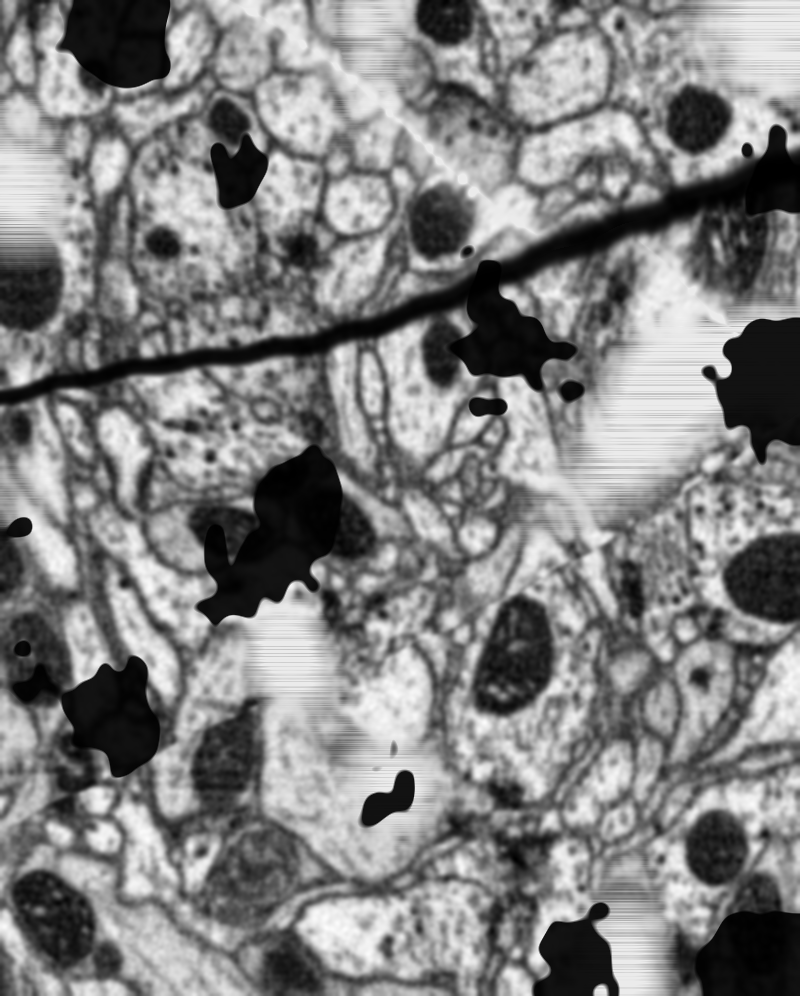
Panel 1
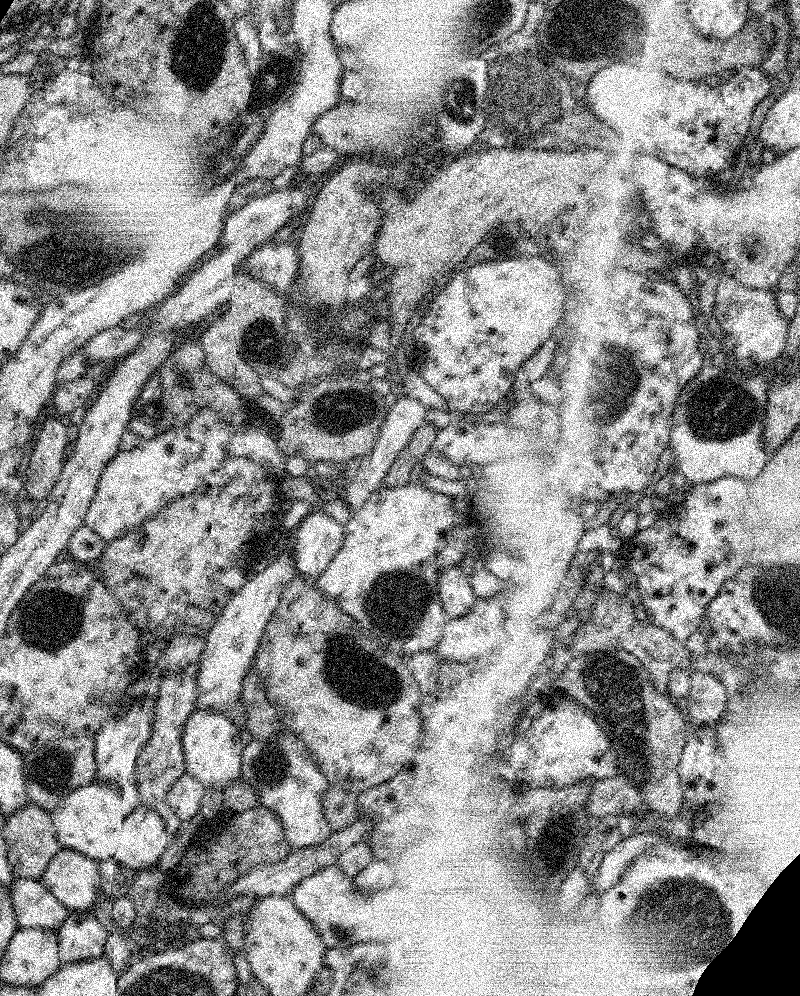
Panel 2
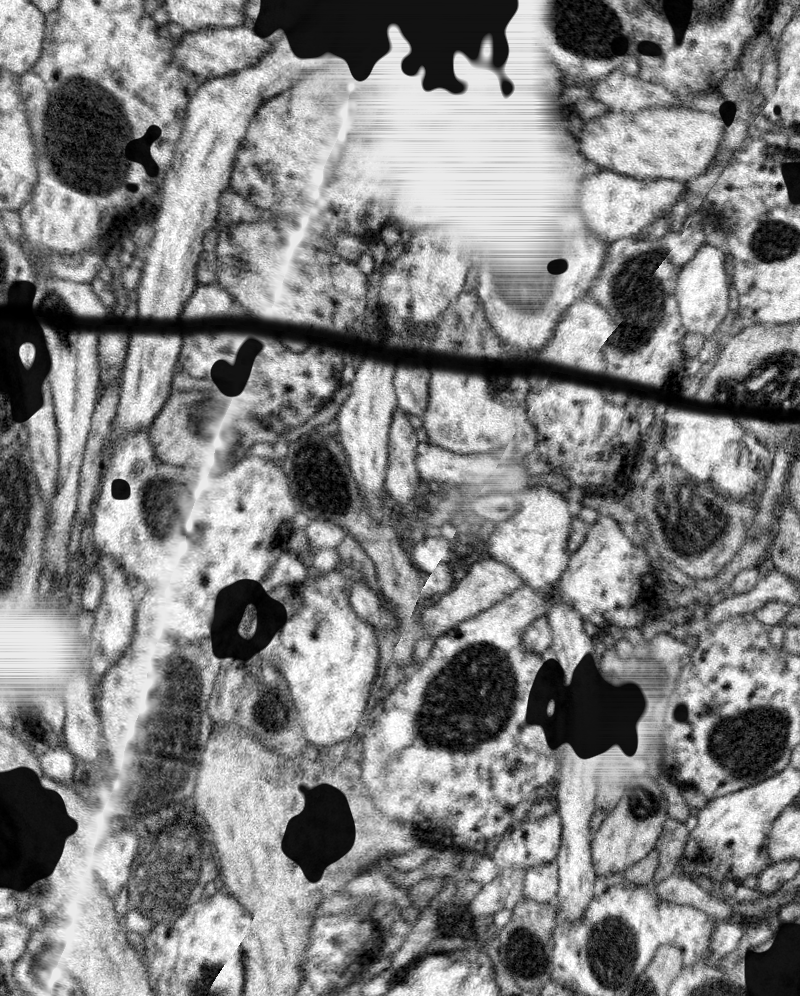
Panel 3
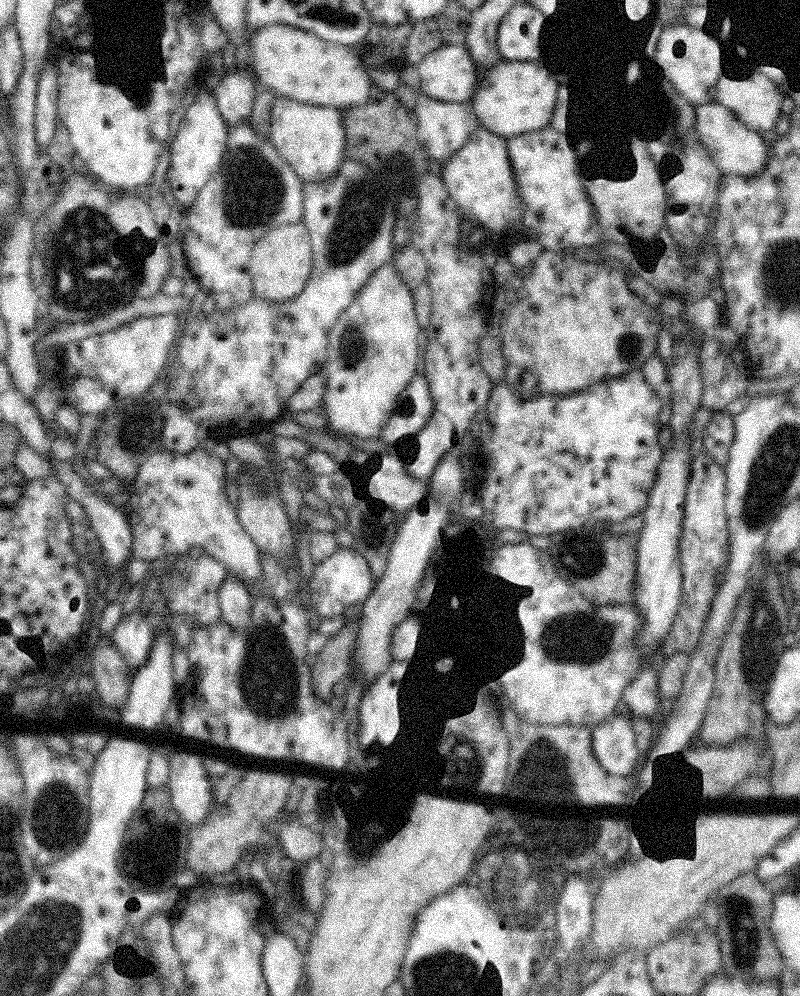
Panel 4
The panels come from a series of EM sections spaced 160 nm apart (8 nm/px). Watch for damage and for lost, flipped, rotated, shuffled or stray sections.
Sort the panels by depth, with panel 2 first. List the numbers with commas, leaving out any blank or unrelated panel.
2, 1, 3, 4

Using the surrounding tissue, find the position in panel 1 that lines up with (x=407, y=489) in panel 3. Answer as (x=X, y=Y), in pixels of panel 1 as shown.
(x=416, y=490)

